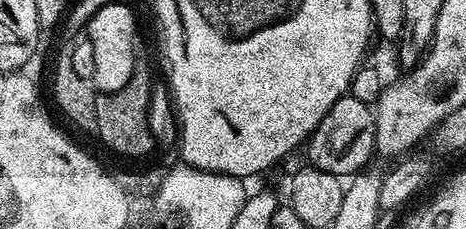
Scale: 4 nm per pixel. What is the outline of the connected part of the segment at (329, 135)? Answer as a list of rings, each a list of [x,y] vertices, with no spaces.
[[[346,95],[337,100],[323,115],[317,130],[307,138],[307,153],[310,166],[314,169],[327,171],[340,177],[352,176],[361,171],[361,167],[374,154],[377,139],[377,128],[373,122],[374,110],[367,103]]]

